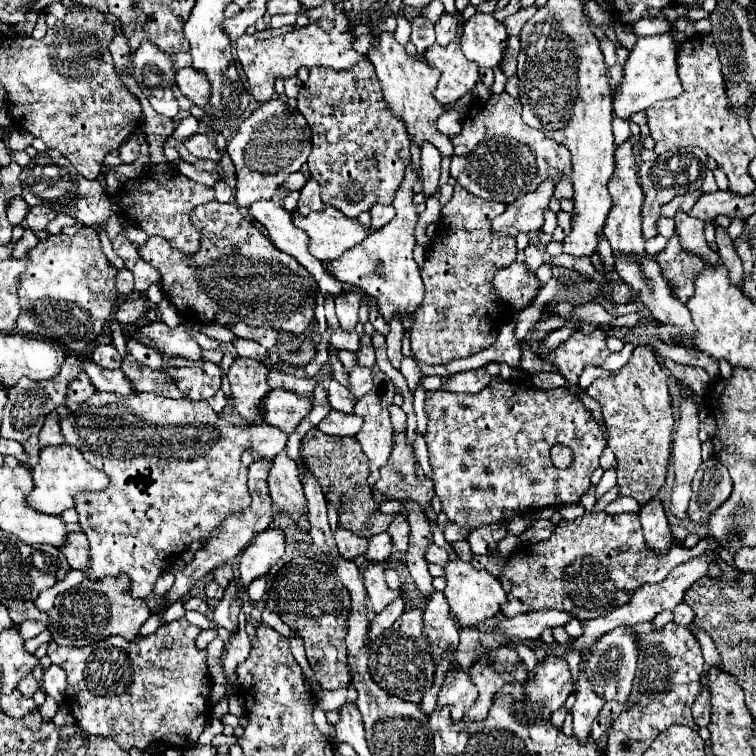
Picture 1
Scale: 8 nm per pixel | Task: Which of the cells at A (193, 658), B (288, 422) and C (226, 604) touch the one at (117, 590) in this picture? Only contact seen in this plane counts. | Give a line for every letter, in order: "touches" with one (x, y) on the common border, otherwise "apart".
A: touches (94, 642)
B: apart
C: apart

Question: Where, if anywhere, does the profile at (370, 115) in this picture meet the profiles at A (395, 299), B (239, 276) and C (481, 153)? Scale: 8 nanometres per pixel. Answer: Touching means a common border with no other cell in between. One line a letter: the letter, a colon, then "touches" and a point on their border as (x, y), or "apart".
A: touches (401, 182)
B: apart
C: apart

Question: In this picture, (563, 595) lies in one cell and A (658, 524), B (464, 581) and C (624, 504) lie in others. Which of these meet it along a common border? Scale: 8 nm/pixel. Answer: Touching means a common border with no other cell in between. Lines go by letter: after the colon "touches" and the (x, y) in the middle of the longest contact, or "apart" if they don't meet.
A: touches (646, 539)
B: touches (503, 602)
C: touches (619, 513)

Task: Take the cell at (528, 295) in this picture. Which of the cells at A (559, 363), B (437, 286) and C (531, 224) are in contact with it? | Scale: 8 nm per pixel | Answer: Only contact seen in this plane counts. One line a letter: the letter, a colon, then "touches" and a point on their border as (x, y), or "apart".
A: apart
B: touches (498, 291)
C: apart

